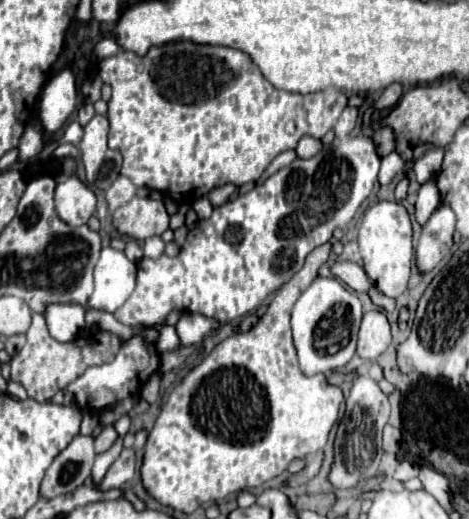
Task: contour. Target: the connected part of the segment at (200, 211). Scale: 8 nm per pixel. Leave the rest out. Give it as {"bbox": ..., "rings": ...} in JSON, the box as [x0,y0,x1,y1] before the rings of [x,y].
{"bbox":[193,196,213,218],"rings":[[[201,196],[201,198],[193,204],[193,208],[195,208],[195,212],[197,212],[199,218],[209,218],[209,216],[211,216],[211,210],[213,210],[211,202],[207,200],[207,196]]]}

